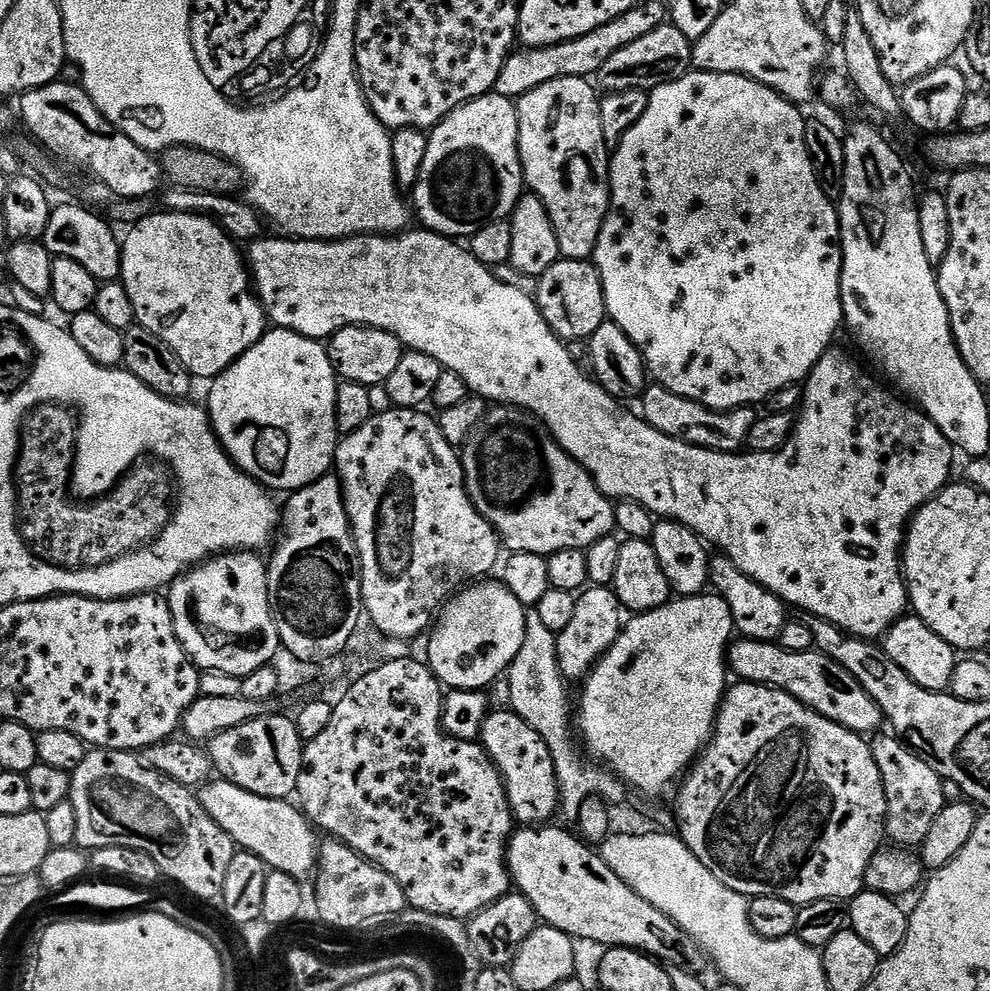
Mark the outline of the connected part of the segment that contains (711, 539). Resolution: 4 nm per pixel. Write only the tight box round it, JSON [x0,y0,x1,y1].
[246,230,952,642]

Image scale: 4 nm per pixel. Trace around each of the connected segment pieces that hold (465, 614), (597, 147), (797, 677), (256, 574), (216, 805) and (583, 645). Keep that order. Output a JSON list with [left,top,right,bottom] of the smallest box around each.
[[426,578,530,692],[515,76,610,261],[726,638,886,734],[166,550,281,676],[198,778,317,878],[556,586,622,681]]

